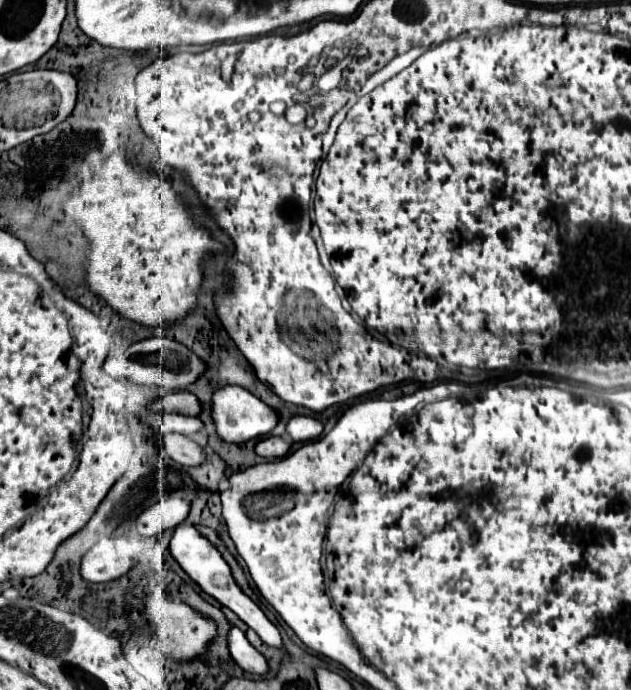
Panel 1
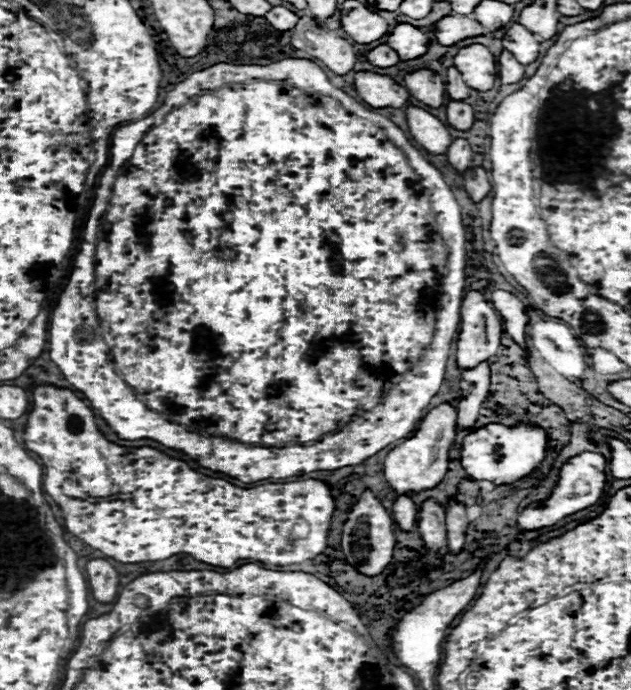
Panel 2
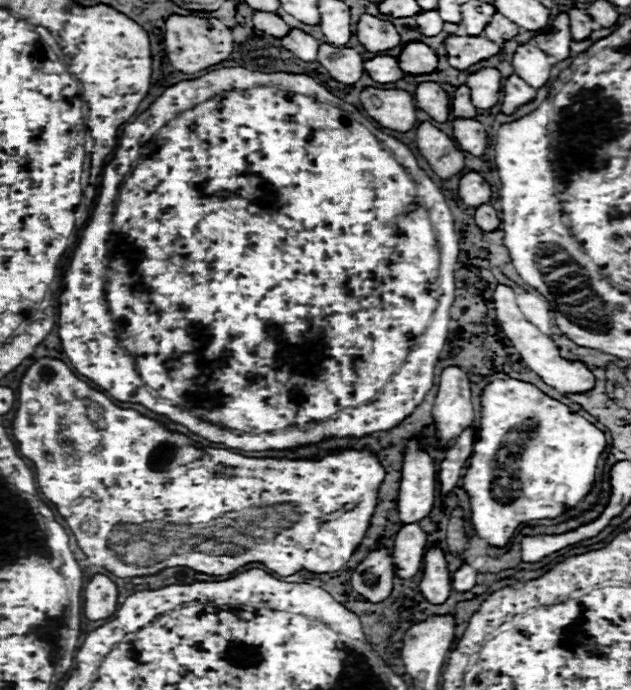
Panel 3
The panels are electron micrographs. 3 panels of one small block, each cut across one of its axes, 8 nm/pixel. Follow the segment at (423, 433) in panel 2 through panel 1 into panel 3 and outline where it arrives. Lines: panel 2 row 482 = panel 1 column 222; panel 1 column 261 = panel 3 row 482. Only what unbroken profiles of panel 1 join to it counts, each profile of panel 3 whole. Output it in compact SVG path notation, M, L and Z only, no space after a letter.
M414 438L406 444L402 458L402 480L398 490L398 514L404 524L418 522L430 514L436 496L436 468L432 456Z

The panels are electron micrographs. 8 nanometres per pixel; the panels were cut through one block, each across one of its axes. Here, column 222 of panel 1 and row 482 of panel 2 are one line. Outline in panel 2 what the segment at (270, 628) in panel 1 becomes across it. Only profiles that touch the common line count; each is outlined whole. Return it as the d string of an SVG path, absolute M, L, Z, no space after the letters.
M596 452L578 454L562 466L560 482L556 484L552 496L542 500L542 502L536 502L536 504L528 506L526 510L522 510L522 514L518 516L518 528L530 532L530 530L540 530L540 528L546 528L546 526L554 526L562 518L594 506L602 498L604 486L606 486L606 458L602 454L596 454Z

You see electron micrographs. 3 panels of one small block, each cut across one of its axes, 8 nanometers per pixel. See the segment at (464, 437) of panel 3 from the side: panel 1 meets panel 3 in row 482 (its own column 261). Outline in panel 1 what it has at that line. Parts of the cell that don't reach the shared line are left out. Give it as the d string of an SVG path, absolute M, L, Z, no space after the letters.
M268 436L268 438L262 438L258 444L256 444L256 454L266 458L266 460L276 460L276 458L282 458L286 456L290 450L290 442L286 442L284 438L280 436Z

